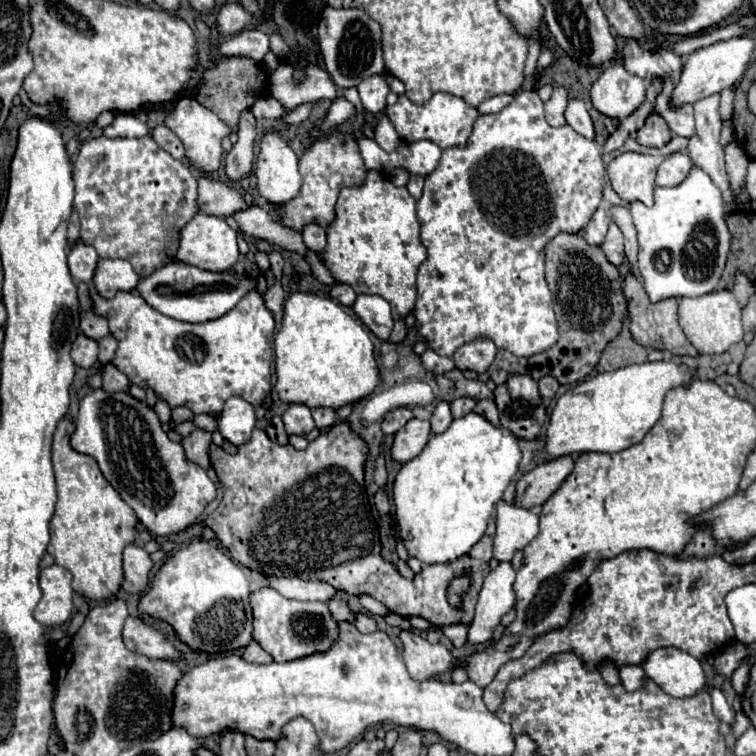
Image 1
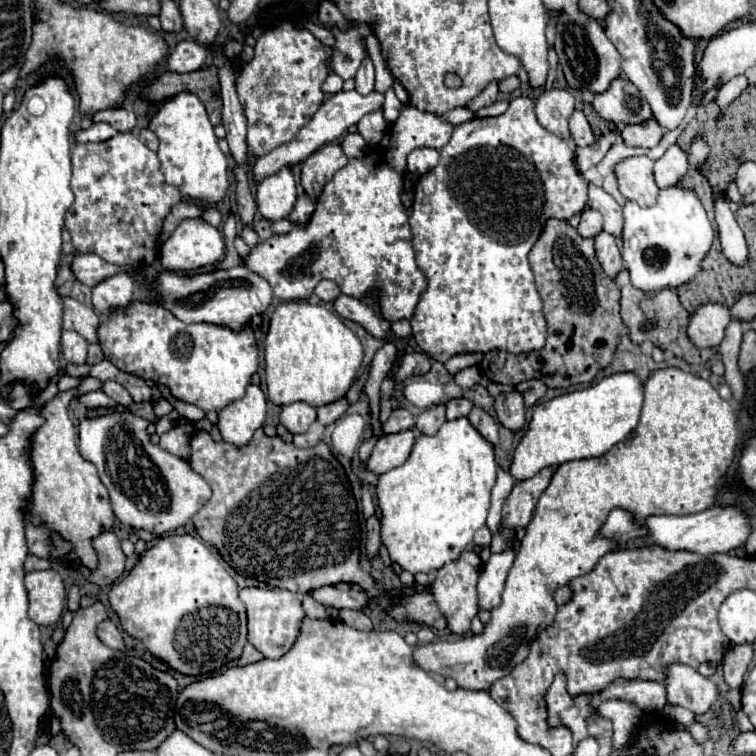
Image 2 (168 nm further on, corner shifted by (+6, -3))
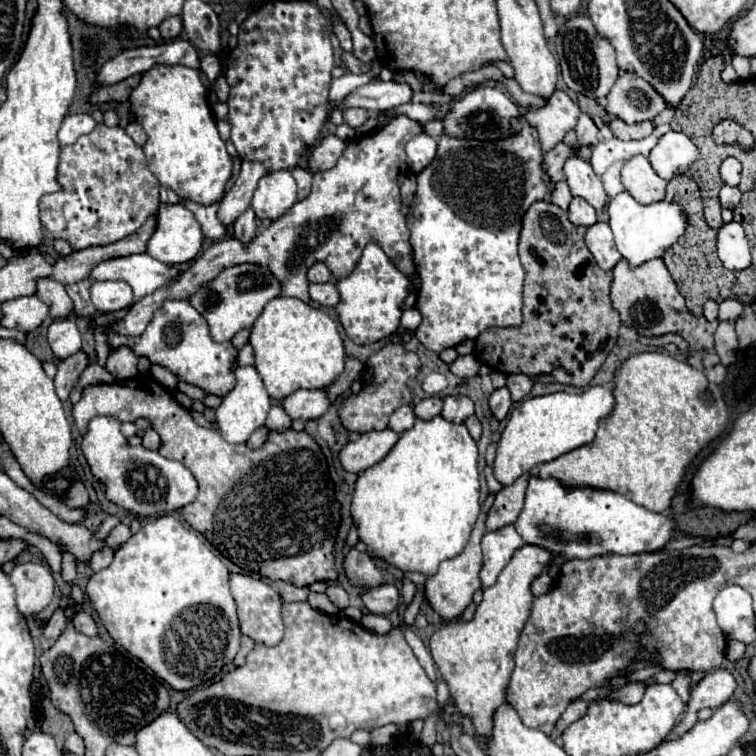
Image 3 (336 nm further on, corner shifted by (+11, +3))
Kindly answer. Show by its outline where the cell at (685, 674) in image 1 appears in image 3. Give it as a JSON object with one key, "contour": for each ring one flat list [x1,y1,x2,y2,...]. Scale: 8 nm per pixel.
{"contour":[[715,669,709,671,707,677,703,677,693,689,691,699,687,703,687,709,680,725,675,725,669,737,681,737,685,729,691,729,697,723,697,711,703,707,719,707,733,695,737,687,735,677,727,669]]}

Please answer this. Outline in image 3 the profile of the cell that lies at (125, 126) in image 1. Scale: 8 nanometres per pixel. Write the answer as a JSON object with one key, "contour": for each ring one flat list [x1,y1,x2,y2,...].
{"contour":[[67,115,63,119,61,129,59,129,59,145,61,147,73,145,77,141,77,137,81,137,85,133,91,133,95,125,97,123,93,121,91,115]]}

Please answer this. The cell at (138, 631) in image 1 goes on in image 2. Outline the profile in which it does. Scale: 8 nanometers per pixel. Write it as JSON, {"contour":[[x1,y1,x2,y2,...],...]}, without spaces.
{"contour":[[106,619,106,621,102,621,98,625,98,637,102,639,102,643,106,643,112,649,118,649,118,651,124,651,126,649,126,643,122,639,120,629,110,619]]}

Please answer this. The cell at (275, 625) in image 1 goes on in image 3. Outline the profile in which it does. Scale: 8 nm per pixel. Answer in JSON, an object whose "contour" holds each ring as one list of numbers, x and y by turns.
{"contour":[[233,573,231,575,231,595,237,603,237,615,241,633,251,637,255,643,263,645,277,645,283,639,283,621,281,621,281,597,277,587,265,583,263,579,255,579,251,575]]}

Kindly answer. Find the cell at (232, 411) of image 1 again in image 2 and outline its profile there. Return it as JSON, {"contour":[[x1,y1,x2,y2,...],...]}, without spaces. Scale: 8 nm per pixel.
{"contour":[[248,385,246,395,218,413,218,429,226,443,244,447,266,419,266,399,260,387]]}

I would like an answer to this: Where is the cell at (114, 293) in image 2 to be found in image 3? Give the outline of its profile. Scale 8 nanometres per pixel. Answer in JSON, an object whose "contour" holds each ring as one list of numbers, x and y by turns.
{"contour":[[95,281,91,285,91,301,101,313,129,309,133,291,125,281]]}

